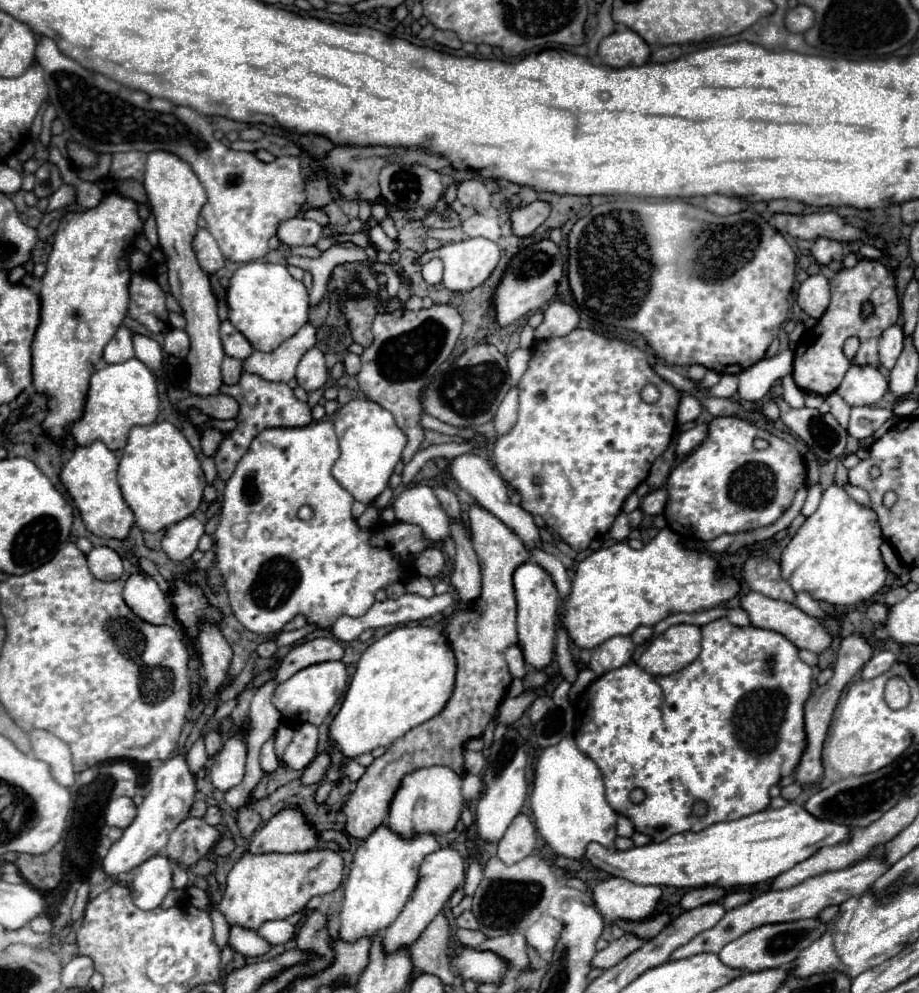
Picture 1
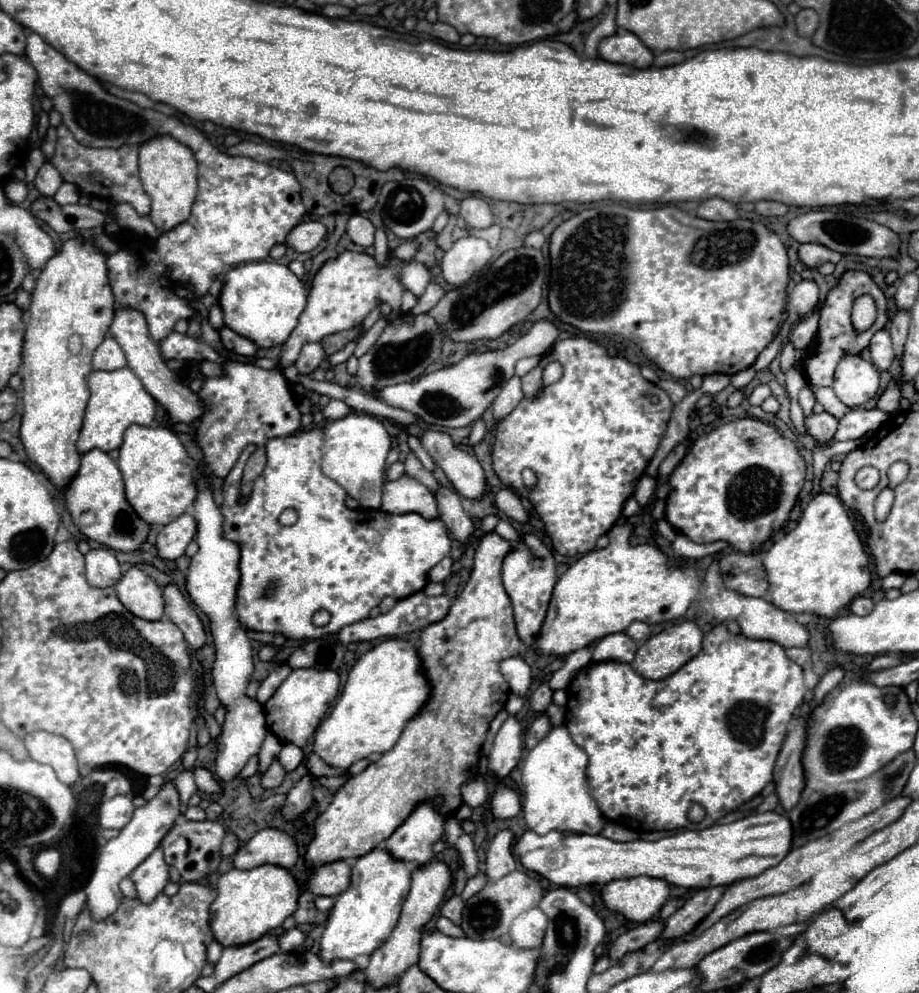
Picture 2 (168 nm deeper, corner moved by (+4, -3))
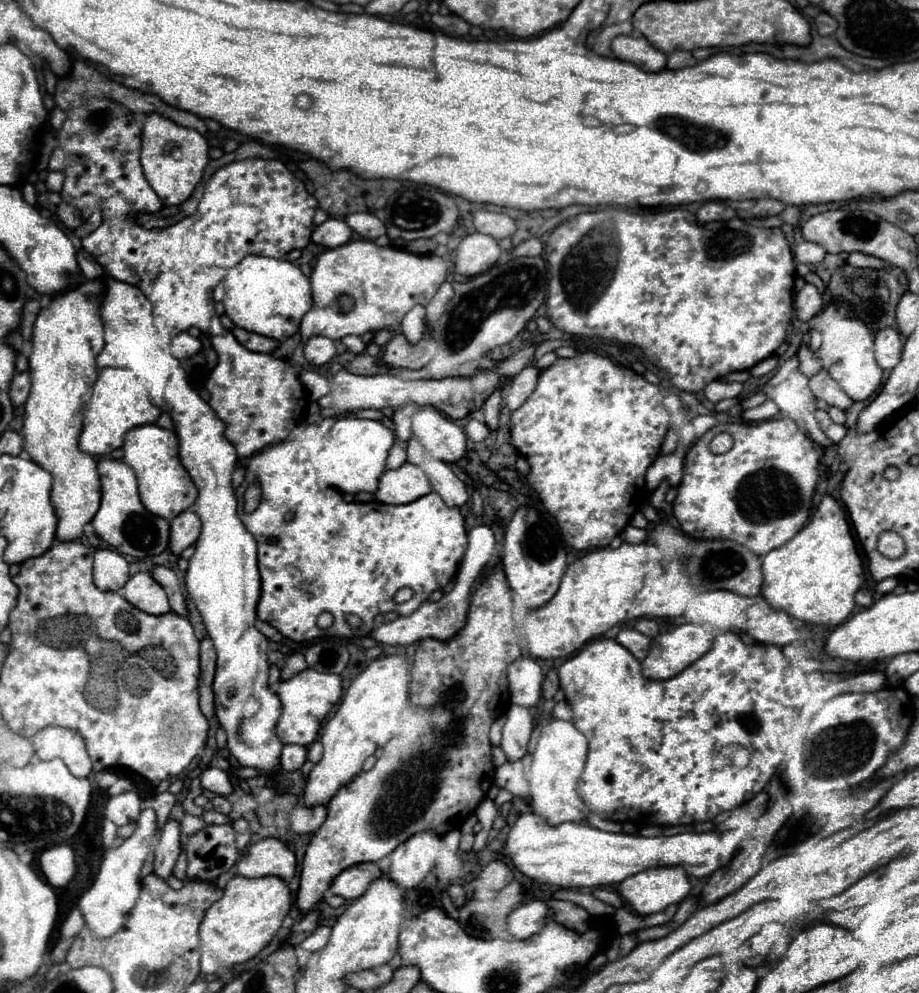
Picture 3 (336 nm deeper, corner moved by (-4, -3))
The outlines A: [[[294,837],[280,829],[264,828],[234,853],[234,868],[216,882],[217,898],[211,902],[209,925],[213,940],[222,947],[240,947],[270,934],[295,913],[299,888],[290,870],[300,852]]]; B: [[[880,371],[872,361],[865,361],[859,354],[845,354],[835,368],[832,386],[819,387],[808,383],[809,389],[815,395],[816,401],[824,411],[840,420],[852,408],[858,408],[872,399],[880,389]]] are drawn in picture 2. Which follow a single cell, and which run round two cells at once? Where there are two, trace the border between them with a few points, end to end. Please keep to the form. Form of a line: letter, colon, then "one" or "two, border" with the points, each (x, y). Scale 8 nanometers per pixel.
A: two, border (234, 868), (246, 870), (261, 864), (276, 864), (289, 870)
B: two, border (832, 386), (831, 388), (836, 396), (851, 408)

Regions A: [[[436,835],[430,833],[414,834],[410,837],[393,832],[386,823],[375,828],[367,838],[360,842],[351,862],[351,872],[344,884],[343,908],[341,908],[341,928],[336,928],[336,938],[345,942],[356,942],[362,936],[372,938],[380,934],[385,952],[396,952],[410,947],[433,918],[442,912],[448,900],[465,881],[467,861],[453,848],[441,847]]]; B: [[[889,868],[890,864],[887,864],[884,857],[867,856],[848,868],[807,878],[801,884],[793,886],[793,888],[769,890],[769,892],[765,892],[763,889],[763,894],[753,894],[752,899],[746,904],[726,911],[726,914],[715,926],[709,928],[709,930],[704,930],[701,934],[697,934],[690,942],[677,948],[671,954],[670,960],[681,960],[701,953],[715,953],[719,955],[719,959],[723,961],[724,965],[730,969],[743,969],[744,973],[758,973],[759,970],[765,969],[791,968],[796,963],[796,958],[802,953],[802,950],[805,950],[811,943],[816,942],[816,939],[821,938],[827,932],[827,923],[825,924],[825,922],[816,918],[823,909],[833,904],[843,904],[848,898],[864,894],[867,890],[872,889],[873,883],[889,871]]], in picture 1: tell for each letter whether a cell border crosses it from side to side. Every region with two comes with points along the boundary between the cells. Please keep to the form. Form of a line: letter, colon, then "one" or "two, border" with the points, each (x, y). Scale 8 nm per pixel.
A: two, border (440, 846), (420, 862), (418, 879), (409, 897), (396, 918), (379, 933)
B: two, border (815, 918), (805, 917), (791, 921), (764, 923), (747, 930), (729, 941), (718, 953)

